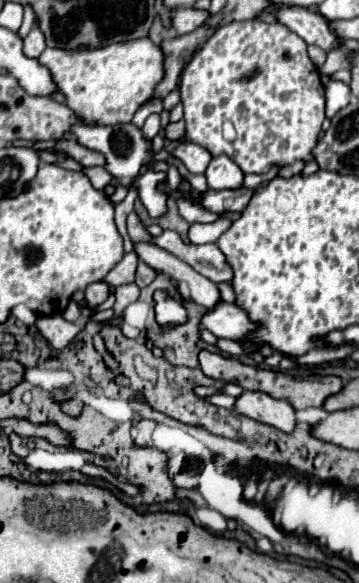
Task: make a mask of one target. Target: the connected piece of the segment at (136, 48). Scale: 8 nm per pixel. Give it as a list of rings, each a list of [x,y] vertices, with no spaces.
[[[150,38],[112,44],[96,50],[46,48],[40,64],[48,66],[54,82],[66,96],[66,104],[88,126],[114,126],[130,122],[134,112],[152,98],[154,86],[162,80],[162,52]]]

